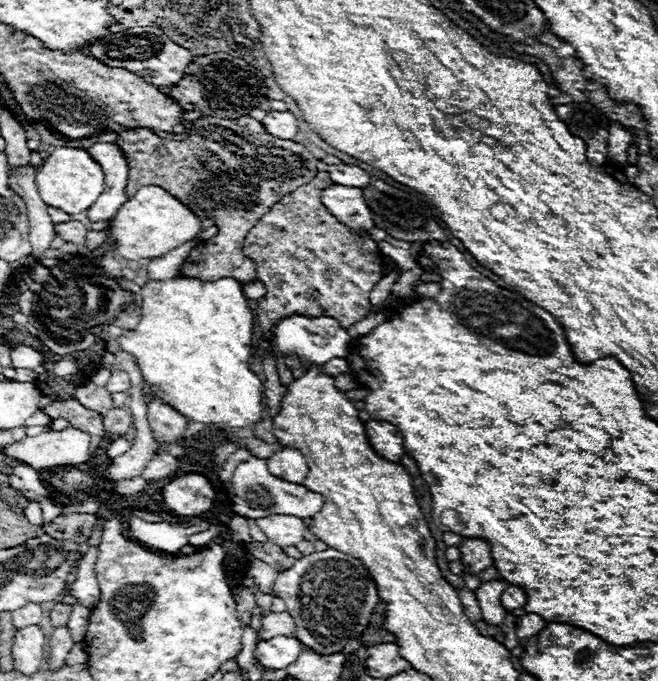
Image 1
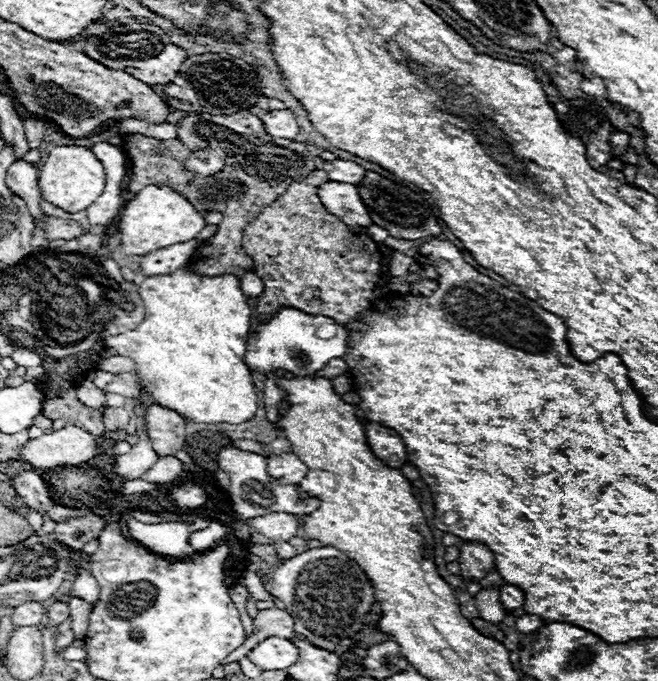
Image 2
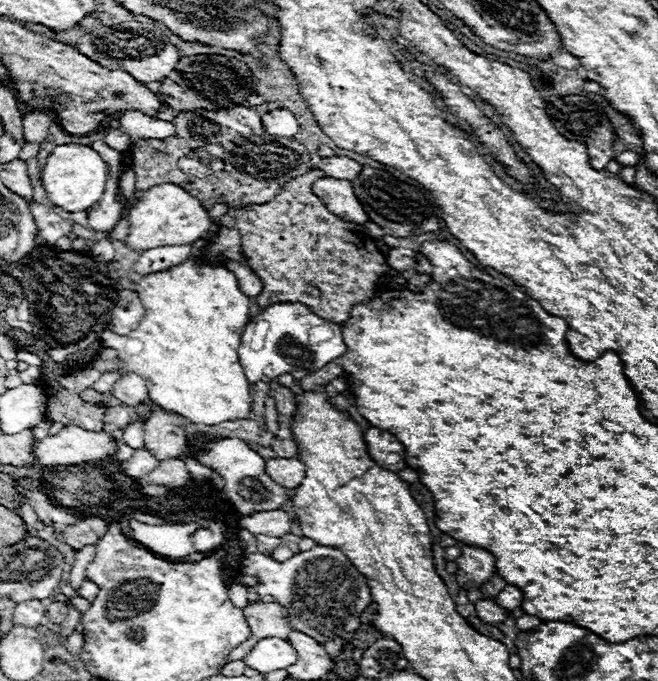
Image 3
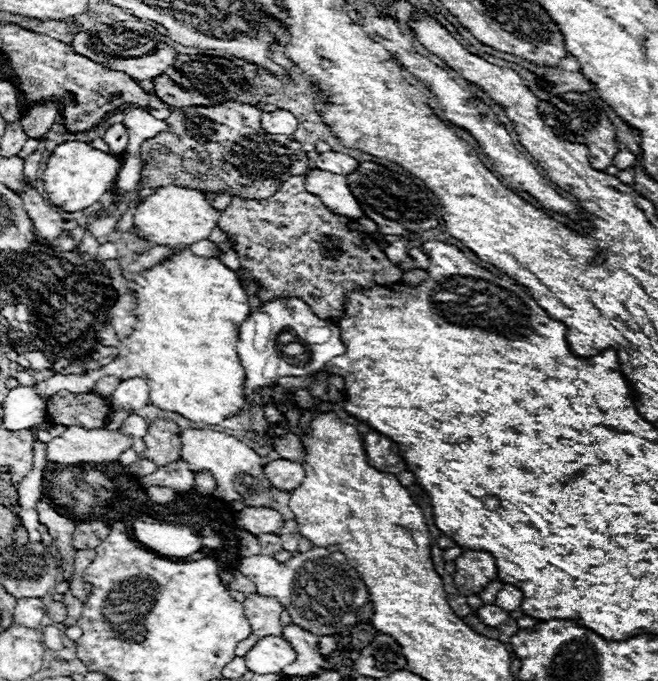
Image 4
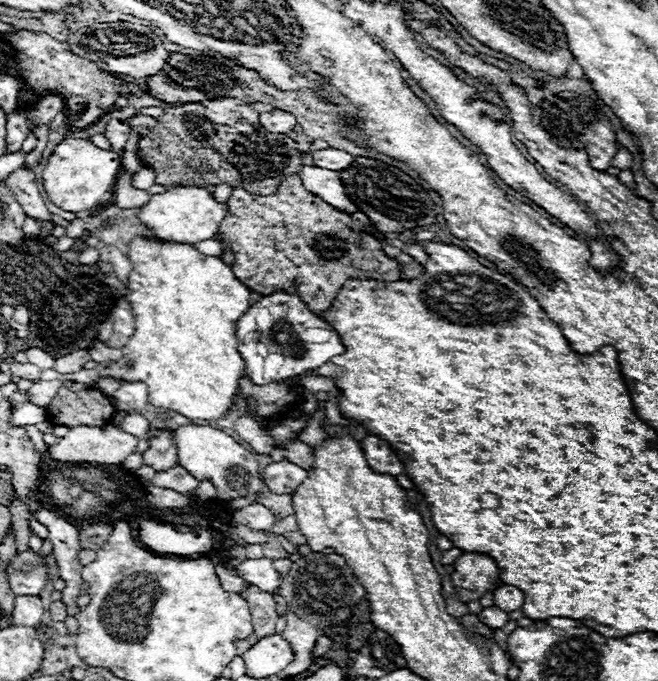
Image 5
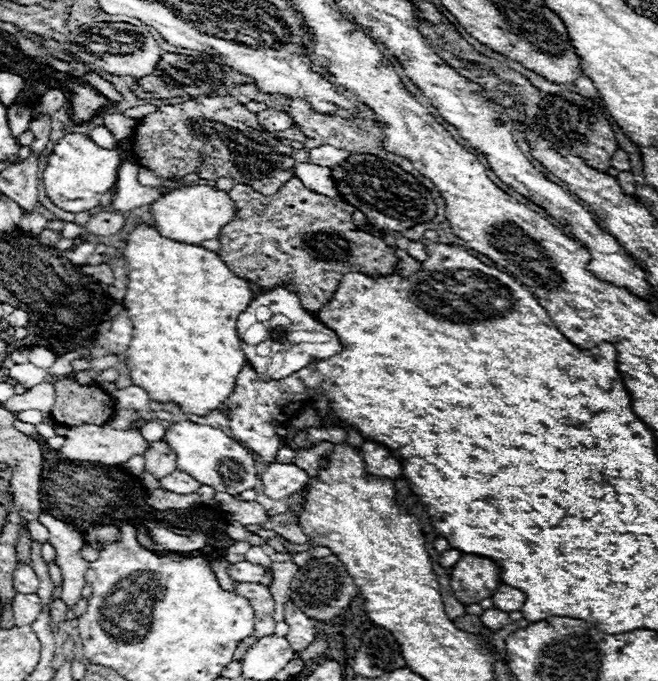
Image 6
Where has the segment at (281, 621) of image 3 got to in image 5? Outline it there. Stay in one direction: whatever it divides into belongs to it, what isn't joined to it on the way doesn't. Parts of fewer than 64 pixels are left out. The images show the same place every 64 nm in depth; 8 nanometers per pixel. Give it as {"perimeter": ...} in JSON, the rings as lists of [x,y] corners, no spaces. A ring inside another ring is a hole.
{"perimeter":[[[252,586],[250,590],[242,592],[242,596],[248,602],[248,608],[250,608],[250,614],[252,614],[254,632],[246,640],[240,640],[236,644],[238,656],[242,656],[244,652],[248,652],[248,648],[252,648],[252,644],[258,642],[260,638],[276,634],[276,620],[278,620],[276,600],[274,600],[272,594],[260,592],[256,586]]]}

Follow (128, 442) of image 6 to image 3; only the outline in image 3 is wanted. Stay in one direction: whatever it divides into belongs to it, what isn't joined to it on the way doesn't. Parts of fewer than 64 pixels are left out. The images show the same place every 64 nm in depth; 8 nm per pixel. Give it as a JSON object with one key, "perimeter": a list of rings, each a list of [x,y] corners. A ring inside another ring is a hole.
{"perimeter":[[[64,426],[58,434],[36,440],[32,456],[42,466],[82,464],[108,458],[118,450],[116,440],[108,432],[88,432],[78,426]]]}

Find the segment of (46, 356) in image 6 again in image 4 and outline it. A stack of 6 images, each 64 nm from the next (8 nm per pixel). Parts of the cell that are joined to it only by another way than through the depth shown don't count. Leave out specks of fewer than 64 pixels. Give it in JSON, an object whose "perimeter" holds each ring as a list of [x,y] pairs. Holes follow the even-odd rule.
{"perimeter":[[[24,352],[24,358],[30,362],[32,368],[36,370],[44,370],[44,368],[50,368],[50,362],[48,358],[42,354],[42,352]]]}

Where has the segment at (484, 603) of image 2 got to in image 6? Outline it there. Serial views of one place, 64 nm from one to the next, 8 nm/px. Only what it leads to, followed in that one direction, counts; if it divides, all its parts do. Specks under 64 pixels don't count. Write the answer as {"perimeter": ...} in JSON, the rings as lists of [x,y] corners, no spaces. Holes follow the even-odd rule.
{"perimeter":[[[496,608],[484,610],[484,614],[480,616],[480,620],[482,620],[482,624],[484,624],[486,628],[490,628],[490,630],[500,630],[500,628],[504,628],[506,624],[510,624],[508,614],[502,612],[502,610],[496,610]]]}

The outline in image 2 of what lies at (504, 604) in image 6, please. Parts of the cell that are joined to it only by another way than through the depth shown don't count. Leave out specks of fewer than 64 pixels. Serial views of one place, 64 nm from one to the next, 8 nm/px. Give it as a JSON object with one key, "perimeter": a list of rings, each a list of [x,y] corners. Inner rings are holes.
{"perimeter":[[[504,586],[500,590],[500,600],[502,600],[502,606],[506,610],[514,610],[514,608],[522,608],[524,604],[524,592],[518,588],[518,586]]]}

